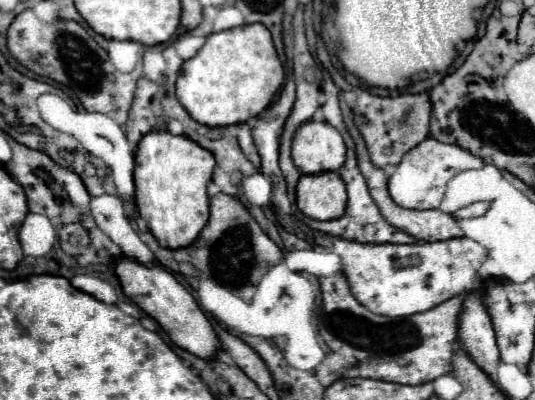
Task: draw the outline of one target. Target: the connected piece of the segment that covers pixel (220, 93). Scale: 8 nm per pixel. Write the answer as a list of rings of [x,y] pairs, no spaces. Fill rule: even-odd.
[[[246,24],[210,34],[198,54],[182,64],[176,96],[188,114],[204,126],[232,126],[262,114],[284,80],[284,68],[266,26]]]

